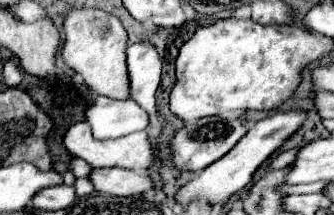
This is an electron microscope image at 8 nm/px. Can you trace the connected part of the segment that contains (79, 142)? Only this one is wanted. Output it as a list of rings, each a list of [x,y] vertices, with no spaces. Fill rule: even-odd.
[[[81,121],[81,123],[75,123],[73,127],[67,129],[65,137],[63,137],[63,145],[65,149],[73,155],[73,157],[79,157],[83,161],[87,161],[93,169],[97,167],[121,167],[121,169],[135,169],[135,171],[143,171],[147,169],[149,165],[153,165],[153,147],[151,147],[151,141],[147,137],[145,131],[139,131],[139,133],[131,133],[131,135],[125,135],[125,137],[119,137],[119,139],[105,139],[105,141],[99,141],[91,135],[91,127],[87,121]]]

